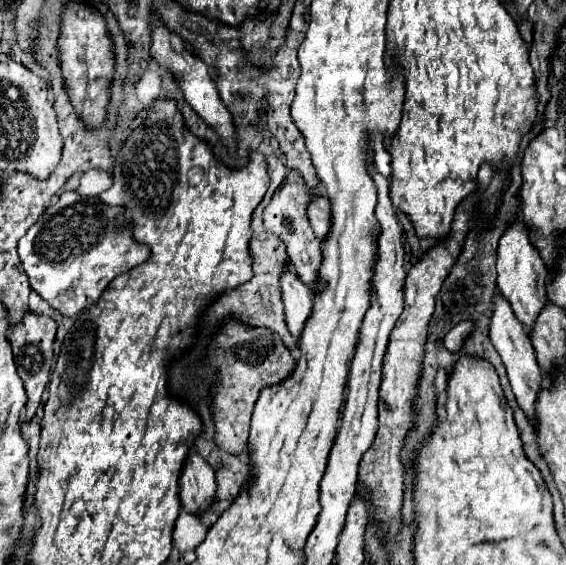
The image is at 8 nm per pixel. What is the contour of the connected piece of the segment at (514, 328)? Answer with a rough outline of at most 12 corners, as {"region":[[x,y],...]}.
{"region":[[494,295],[490,341],[536,429],[544,387],[530,337],[510,303]]}

